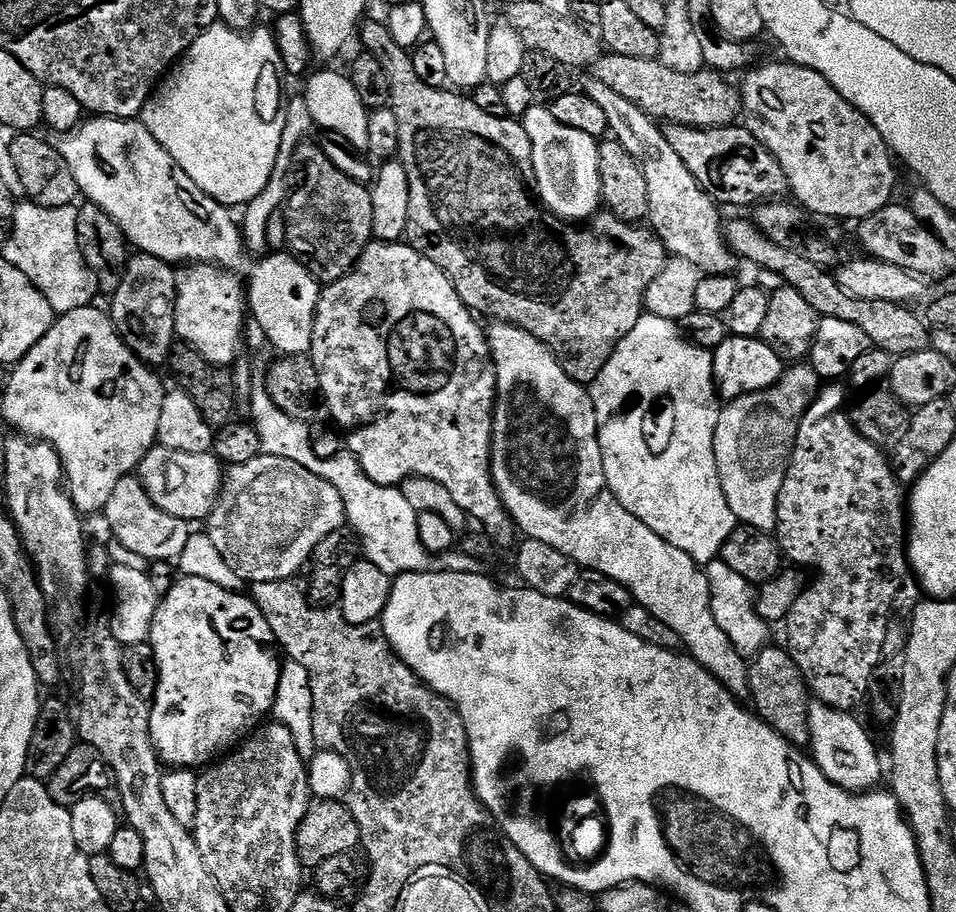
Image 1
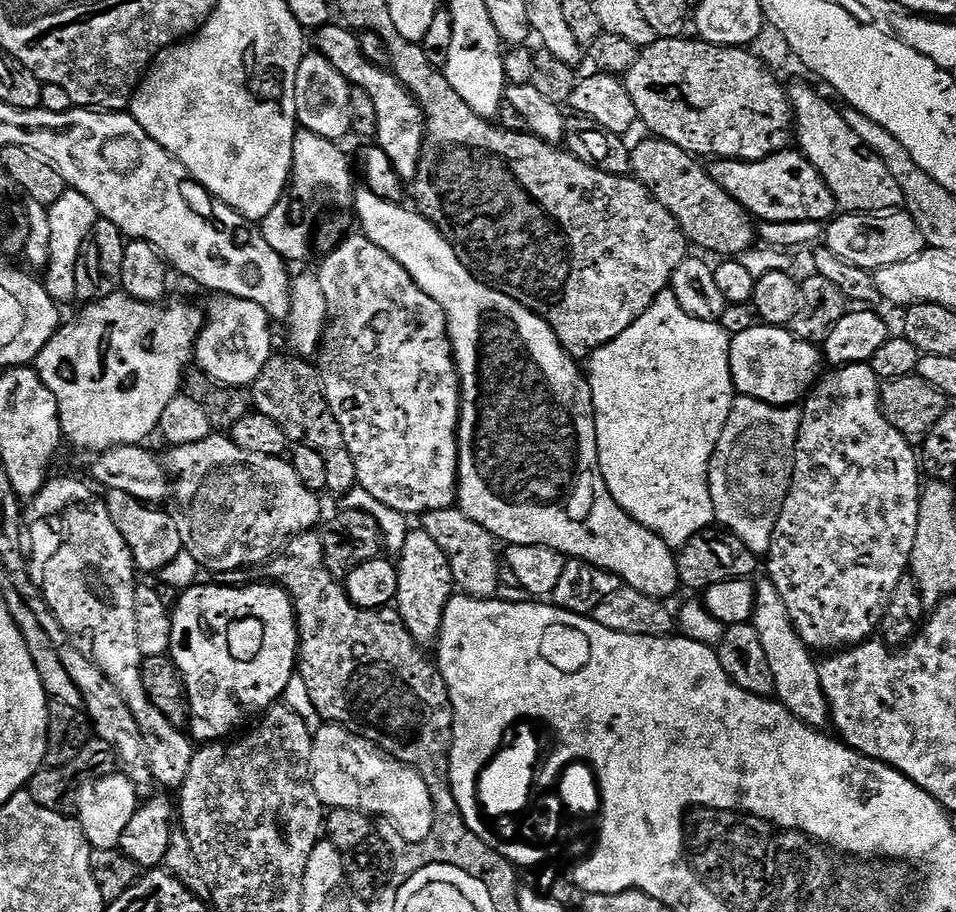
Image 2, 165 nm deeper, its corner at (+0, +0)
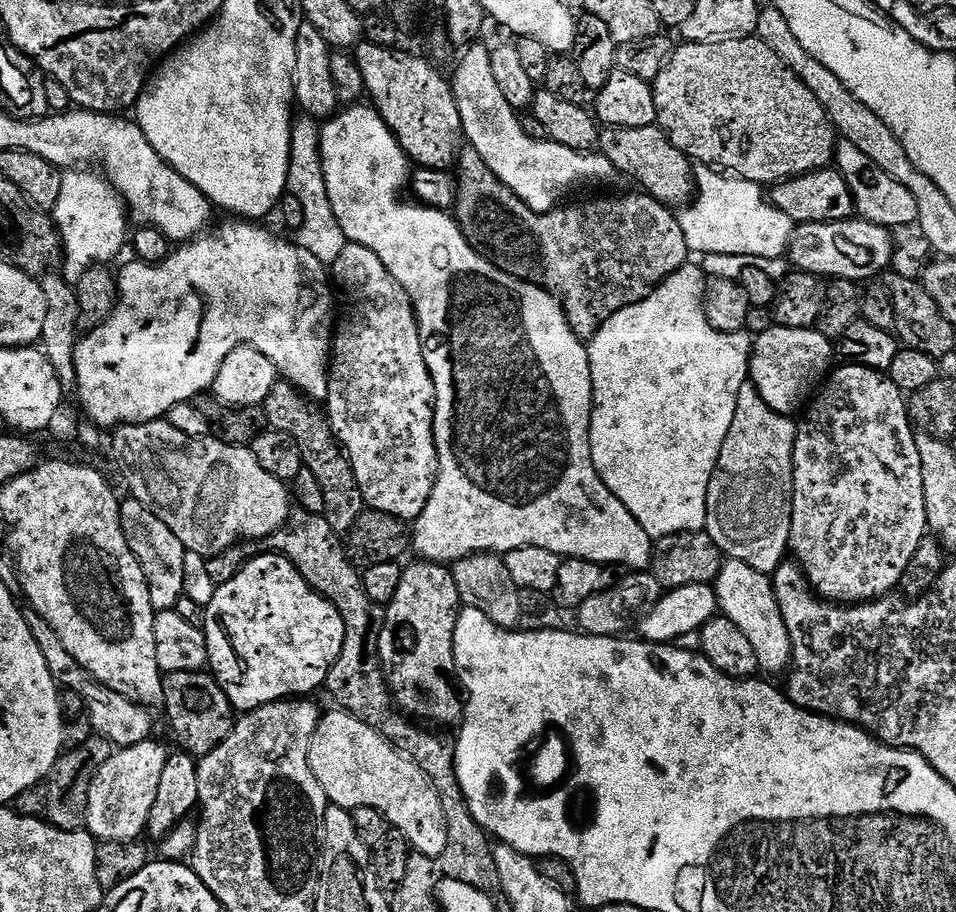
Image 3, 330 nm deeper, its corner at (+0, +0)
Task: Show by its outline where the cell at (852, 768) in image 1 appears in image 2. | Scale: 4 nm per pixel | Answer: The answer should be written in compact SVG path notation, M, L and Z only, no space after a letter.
M767 578L761 580L761 584L757 583L755 585L756 609L752 611L750 623L758 630L758 638L762 642L762 650L766 650L766 659L770 661L770 671L774 674L774 686L776 687L775 699L784 704L786 710L790 710L790 714L794 714L802 723L808 724L811 728L817 730L827 729L824 727L829 727L830 709L826 694L822 690L820 665L817 657L802 642L794 622L790 622L790 610L786 610L786 602L782 602L782 594L778 594L778 590L772 585L771 580Z

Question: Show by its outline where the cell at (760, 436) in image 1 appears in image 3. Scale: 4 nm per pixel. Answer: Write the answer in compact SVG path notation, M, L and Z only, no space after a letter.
M746 382L736 397L734 422L730 422L730 434L726 434L726 442L722 442L706 498L708 513L705 529L727 559L746 562L746 566L769 574L775 573L785 563L790 552L788 539L792 521L792 455L795 441L796 424L793 417L783 416L769 408L752 384Z

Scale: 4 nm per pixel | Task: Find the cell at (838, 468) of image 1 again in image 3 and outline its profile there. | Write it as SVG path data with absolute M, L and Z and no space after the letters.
M845 363L831 373L823 381L822 387L811 397L801 420L796 424L796 441L792 455L792 521L790 522L790 538L788 546L795 563L804 571L813 592L825 602L835 602L841 606L853 604L866 604L869 600L879 600L887 597L891 590L899 589L902 570L910 562L914 550L926 539L928 532L928 519L922 490L922 462L918 458L916 445L917 433L914 425L908 419L908 408L905 393L894 386L883 372L876 372L872 368L863 368L857 364Z

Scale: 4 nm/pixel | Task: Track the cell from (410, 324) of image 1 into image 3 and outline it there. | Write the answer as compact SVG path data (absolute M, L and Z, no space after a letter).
M348 242L345 249L342 250L341 257L330 266L330 276L339 295L340 292L344 295L344 313L341 316L339 313L332 341L332 355L328 369L328 399L326 401L328 421L340 448L346 453L346 457L353 466L354 478L357 479L357 485L360 487L360 494L364 498L365 505L371 511L385 512L402 521L414 522L426 510L426 502L434 490L436 474L440 470L440 454L436 447L436 435L432 429L432 419L436 413L436 387L424 361L424 347L420 341L420 328L416 325L416 313L412 311L412 302L404 293L404 287L385 270L382 266L382 258L378 258L378 254L374 254L374 250L370 250L366 246Z

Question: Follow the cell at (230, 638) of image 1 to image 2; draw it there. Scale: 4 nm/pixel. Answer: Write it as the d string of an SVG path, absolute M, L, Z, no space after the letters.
M271 582L227 587L197 583L181 591L178 596L180 601L176 608L174 604L171 609L168 652L182 674L184 687L188 689L190 736L196 742L220 742L231 737L235 728L243 729L243 724L251 716L259 717L283 697L290 678L298 672L300 635L296 629L296 611L292 609L288 591Z

